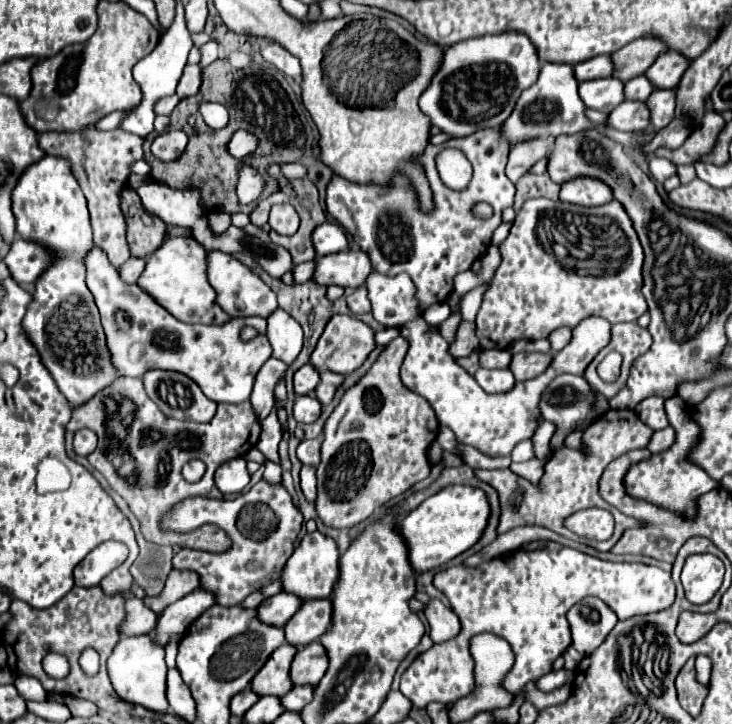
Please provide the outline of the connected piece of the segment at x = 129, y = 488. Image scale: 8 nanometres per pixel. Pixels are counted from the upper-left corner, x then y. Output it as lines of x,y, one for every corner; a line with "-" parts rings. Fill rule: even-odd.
122,378
114,382
114,386
98,392
90,402
72,410
72,420
66,425
66,430
76,432
77,428
92,428
98,434
98,450
88,456
88,462
102,472
108,484
128,502
130,510
140,520
142,534
148,542
168,546
178,544
182,548
208,552
226,552
230,548
232,542
228,534
216,526
204,526
186,534
166,534
160,530
160,518
166,508
174,506
186,496
202,494
216,499
223,497
214,486
216,468
234,456
240,456
242,450
250,450
250,446
254,446
260,438
260,424
250,402
218,404
216,416
206,424
174,420
166,418
148,398
142,378
-
192,458
198,458
208,466
204,478
196,484
186,482
180,474
184,462

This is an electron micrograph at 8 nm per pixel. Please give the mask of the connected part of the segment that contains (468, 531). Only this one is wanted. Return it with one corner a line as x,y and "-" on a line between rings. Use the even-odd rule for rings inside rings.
446,486
438,494
424,500
416,510
412,510
406,518
400,520
400,532
408,542
410,560
416,572
426,572
446,564
458,554
472,548
490,518
490,504
480,488
472,486

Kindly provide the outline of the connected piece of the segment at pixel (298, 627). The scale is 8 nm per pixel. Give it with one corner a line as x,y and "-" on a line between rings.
304,600
304,606
286,624
286,640
292,646
306,646
318,640
332,624
332,600

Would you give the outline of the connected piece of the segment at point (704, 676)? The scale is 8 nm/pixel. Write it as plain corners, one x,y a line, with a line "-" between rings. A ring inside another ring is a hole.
696,656
696,672
698,672
698,680
702,684
708,684
712,672
712,662
708,656

